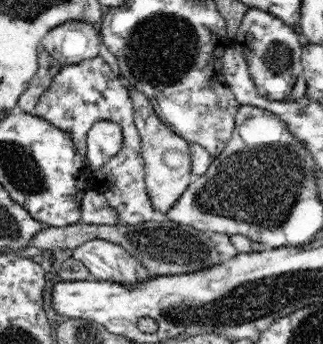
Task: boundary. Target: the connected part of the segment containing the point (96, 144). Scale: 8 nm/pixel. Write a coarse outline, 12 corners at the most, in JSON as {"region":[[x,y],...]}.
{"region":[[96,122],[87,133],[92,175],[123,147],[123,130]]}

